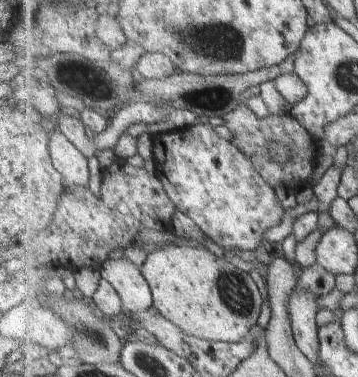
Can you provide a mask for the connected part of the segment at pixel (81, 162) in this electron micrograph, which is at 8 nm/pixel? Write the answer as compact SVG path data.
M51 123L49 149L54 166L63 175L67 188L73 184L86 185L89 181L87 156L58 128Z

